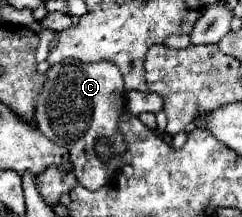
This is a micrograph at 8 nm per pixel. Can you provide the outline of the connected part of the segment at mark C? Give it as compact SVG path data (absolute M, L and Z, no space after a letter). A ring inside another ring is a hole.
M64 59L50 65L46 75L48 81L36 101L38 129L50 141L68 149L78 183L88 189L98 189L106 183L106 171L94 151L94 141L98 137L106 137L114 143L122 141L118 133L118 117L124 109L122 75L112 61L82 63L74 59Z

